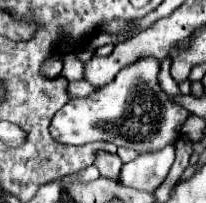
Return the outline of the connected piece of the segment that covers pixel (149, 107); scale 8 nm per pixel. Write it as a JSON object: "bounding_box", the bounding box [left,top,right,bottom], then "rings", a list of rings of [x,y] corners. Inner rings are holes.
{"bounding_box":[49,58,189,152],"rings":[[[143,58],[127,68],[123,68],[117,78],[107,86],[99,88],[87,98],[75,98],[67,102],[49,126],[51,136],[65,144],[87,144],[97,140],[109,140],[117,146],[129,146],[139,152],[157,152],[167,144],[175,142],[175,128],[189,118],[189,112],[179,104],[171,102],[169,96],[159,88],[157,82],[159,60]]]}

